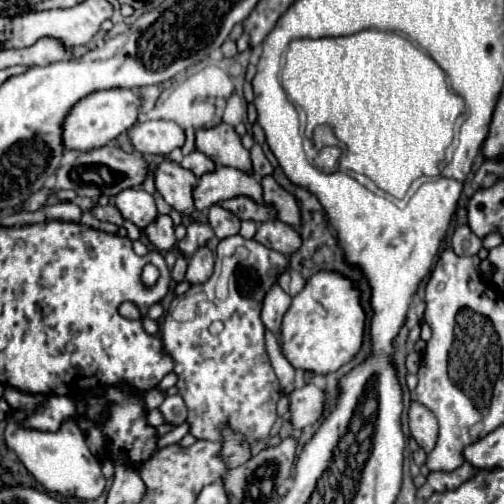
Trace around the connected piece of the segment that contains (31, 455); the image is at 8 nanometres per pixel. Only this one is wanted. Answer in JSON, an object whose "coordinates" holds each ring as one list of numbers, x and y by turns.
{"coordinates":[[5,389,3,395,11,407,11,415,7,417,7,429,5,429,5,441,7,447,13,449,19,457,19,461,25,465,25,469,51,493,59,493,63,497,77,497,77,499,97,499,105,489,105,477,101,473,101,463,93,457,85,443,85,433,79,429,79,425,69,419,61,425,57,433,43,433,25,429,21,425,23,417,31,411,35,411,43,397,29,397,27,393,17,393,17,389]]}

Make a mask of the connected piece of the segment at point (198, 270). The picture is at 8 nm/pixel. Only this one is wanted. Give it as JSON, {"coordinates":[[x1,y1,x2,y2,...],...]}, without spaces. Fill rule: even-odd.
{"coordinates":[[203,245,197,249,197,253,189,259,189,267,187,267,187,275,185,279,195,285,195,283,205,283,211,275,213,275,213,267,215,267,215,255,213,251]]}

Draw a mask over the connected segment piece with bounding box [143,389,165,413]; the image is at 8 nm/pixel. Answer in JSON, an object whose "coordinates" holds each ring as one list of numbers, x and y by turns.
{"coordinates":[[151,389,143,399,145,399,145,413,149,413,149,411,153,411,153,409,157,409,157,405,161,405,161,401,163,401,163,393,159,393,157,389]]}

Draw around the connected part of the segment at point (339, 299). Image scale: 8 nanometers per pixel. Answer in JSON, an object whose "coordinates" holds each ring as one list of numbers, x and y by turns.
{"coordinates":[[315,273,305,283,303,291,293,297,293,303,283,317,281,351,295,369,303,369,315,375,329,375,335,373,345,363,349,363,355,357,355,353,361,349,363,325,365,325,365,311,359,303,359,293,353,289,351,281,341,277,339,273]]}

